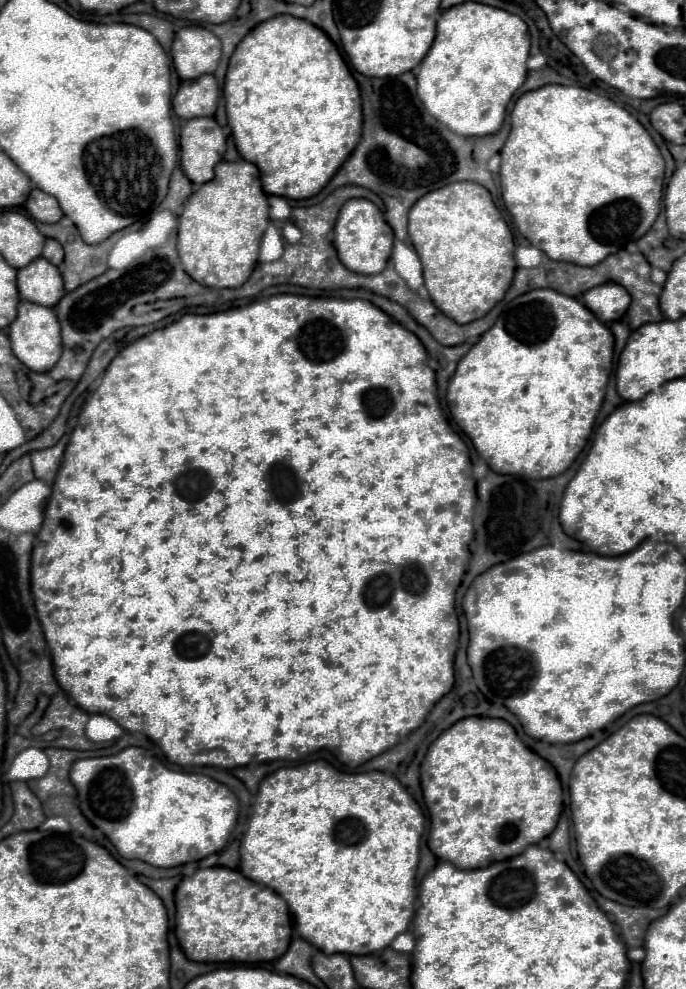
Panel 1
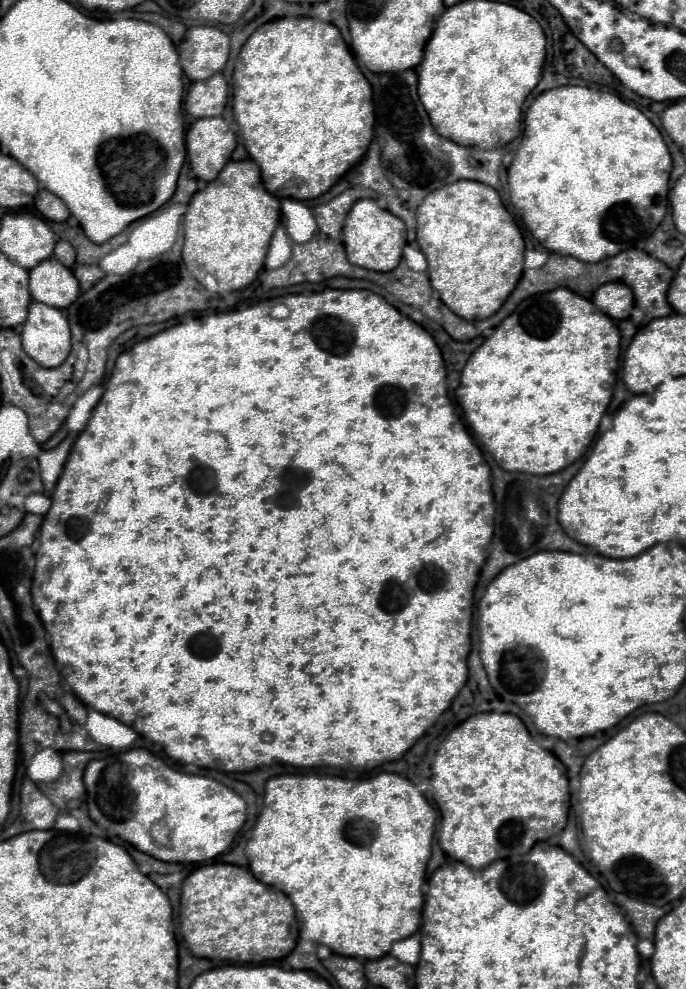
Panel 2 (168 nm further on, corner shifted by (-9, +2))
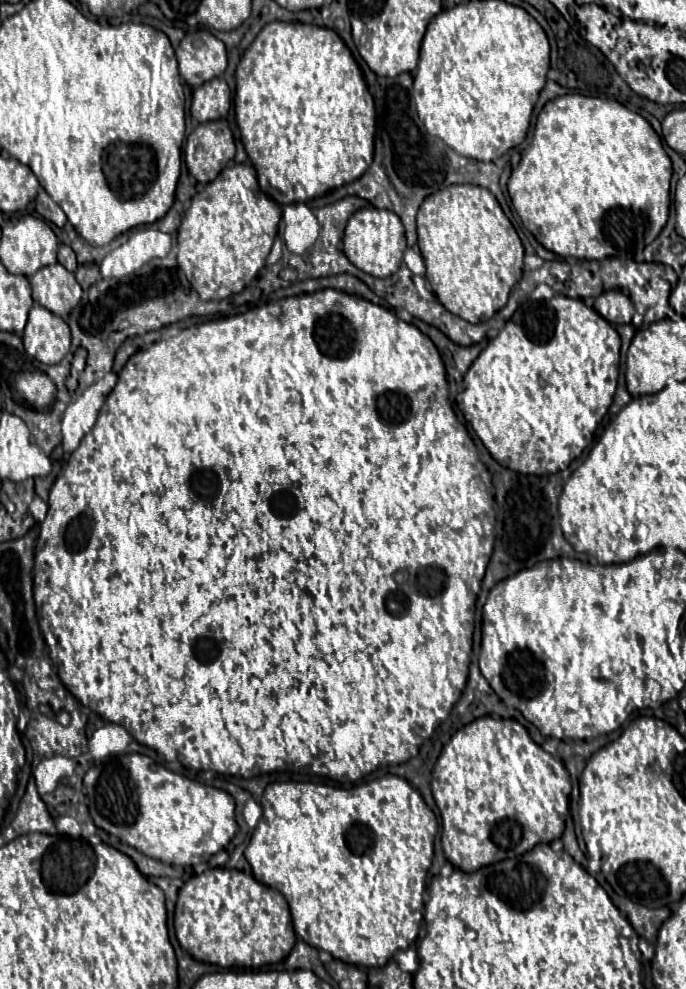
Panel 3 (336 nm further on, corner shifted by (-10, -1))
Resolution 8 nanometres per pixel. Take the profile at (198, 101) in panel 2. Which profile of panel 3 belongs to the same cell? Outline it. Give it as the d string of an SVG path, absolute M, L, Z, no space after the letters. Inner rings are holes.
M217 77L195 89L193 103L191 103L191 115L199 123L205 123L209 119L227 117L229 107L231 107L231 91L225 79Z

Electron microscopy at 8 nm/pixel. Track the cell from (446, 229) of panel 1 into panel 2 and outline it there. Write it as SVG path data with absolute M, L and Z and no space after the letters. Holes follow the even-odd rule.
M456 180L456 182L448 184L448 186L442 186L442 188L434 190L434 192L430 192L430 194L422 200L422 204L418 206L417 237L414 242L409 244L416 244L416 246L422 248L422 252L426 254L426 258L428 258L428 276L430 276L430 282L432 282L434 290L440 294L440 300L442 300L454 314L458 314L458 316L462 316L462 318L468 318L468 320L484 320L484 318L490 318L490 316L502 306L502 302L506 300L506 296L514 290L514 286L516 286L516 282L518 282L518 278L520 278L520 274L522 274L522 270L524 270L525 242L518 224L503 205L500 194L498 194L492 186L482 184L482 182L476 182L476 180Z

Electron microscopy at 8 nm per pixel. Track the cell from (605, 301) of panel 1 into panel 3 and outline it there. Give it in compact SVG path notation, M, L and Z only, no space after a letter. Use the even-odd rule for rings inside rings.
M605 291L595 299L595 311L599 311L599 315L603 315L603 319L607 319L611 325L623 325L623 323L631 323L631 317L635 313L633 303L627 295L623 295L621 291Z

